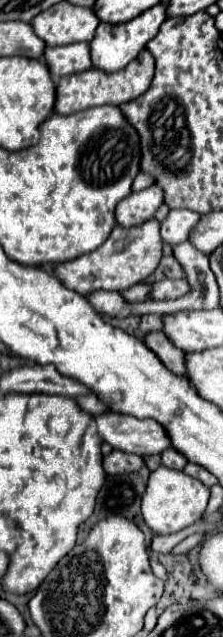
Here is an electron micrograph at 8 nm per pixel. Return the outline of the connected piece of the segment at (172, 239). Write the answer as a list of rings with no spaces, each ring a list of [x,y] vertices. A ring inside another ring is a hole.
[[[173,209],[161,221],[161,237],[165,243],[183,243],[189,237],[191,227],[199,221],[199,215],[189,209]]]

